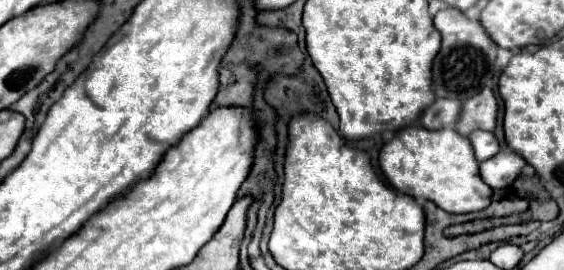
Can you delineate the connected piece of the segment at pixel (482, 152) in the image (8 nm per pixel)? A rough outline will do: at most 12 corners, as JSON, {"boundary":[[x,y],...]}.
{"boundary":[[493,132],[469,134],[475,158],[483,162],[499,152]]}

